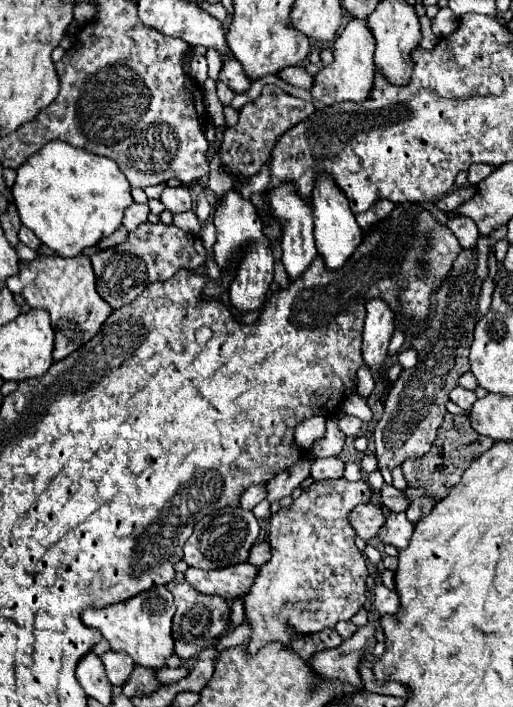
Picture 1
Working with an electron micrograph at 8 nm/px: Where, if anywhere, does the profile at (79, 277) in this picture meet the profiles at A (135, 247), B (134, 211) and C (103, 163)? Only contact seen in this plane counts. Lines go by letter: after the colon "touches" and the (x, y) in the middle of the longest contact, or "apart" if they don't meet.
A: touches (95, 285)
B: apart
C: touches (69, 256)

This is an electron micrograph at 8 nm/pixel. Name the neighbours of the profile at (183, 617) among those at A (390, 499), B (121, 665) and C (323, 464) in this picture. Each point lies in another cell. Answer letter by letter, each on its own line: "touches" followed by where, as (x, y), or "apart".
A: apart
B: apart
C: apart

